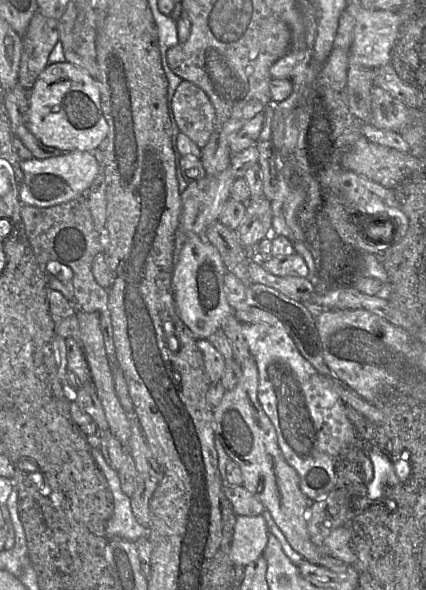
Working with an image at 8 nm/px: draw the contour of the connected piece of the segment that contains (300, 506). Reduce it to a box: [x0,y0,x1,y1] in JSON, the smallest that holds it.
[213,356,349,572]

